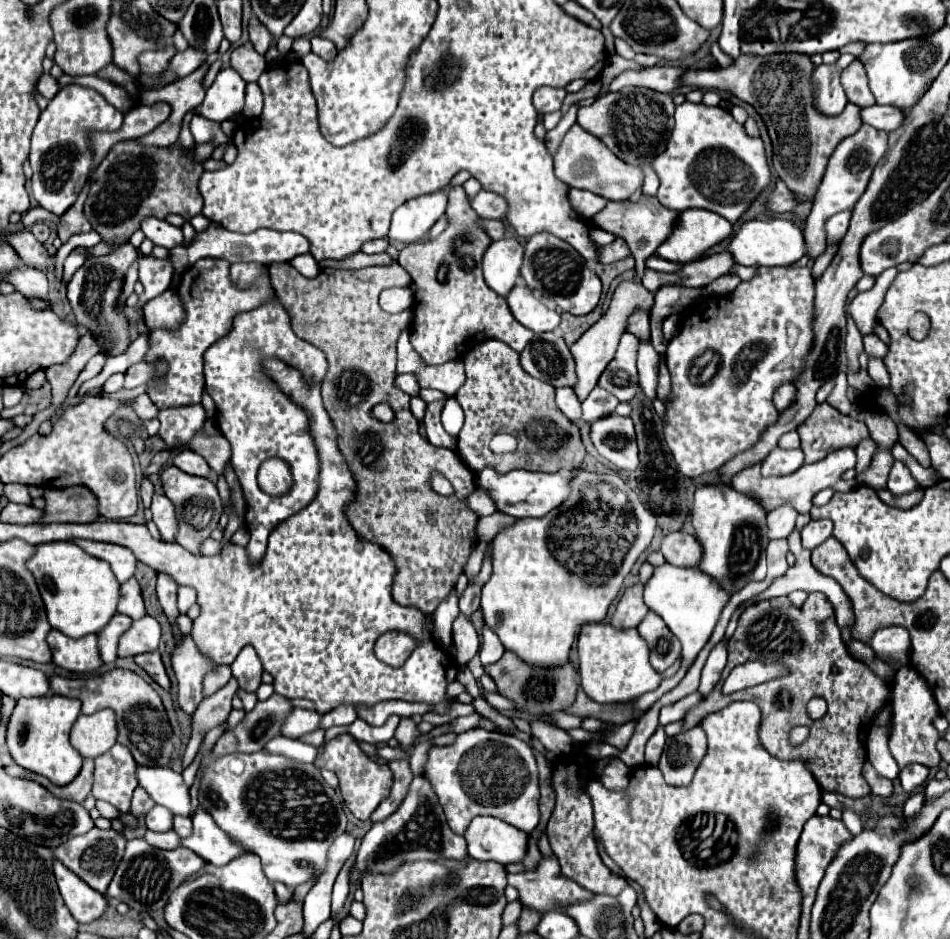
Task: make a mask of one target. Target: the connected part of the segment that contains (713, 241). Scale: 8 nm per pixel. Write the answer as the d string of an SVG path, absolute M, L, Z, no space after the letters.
M689 209L683 211L669 239L657 249L657 255L675 263L699 259L705 251L731 237L733 225L713 211Z

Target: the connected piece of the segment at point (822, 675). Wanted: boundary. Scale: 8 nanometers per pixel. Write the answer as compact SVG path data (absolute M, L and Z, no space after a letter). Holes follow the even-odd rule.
M811 593L801 607L795 607L787 597L767 599L761 603L749 605L737 623L737 629L727 645L729 661L723 671L717 687L693 709L685 715L685 729L699 725L699 721L729 705L731 701L753 701L761 707L761 745L777 759L795 759L805 757L809 761L809 769L817 779L823 791L841 793L845 797L863 797L869 793L869 783L863 779L863 763L865 755L865 739L869 727L873 725L875 713L889 705L893 697L893 687L889 681L877 677L867 663L857 661L847 651L841 631L835 623L833 605L821 593ZM747 661L763 661L763 663L783 663L789 667L789 675L771 679L767 683L747 687L737 693L723 693L723 681L731 673L733 667ZM833 667L839 671L833 673ZM813 697L823 697L829 705L829 711L823 719L813 721L807 715L807 703ZM797 725L811 727L809 739L801 745L789 743L789 731Z

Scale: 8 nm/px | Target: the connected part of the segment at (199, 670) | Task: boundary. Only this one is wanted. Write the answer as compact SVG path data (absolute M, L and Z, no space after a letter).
M191 635L175 645L173 671L179 681L179 707L183 711L193 713L201 703L201 681L209 667L213 667L213 661L197 649Z

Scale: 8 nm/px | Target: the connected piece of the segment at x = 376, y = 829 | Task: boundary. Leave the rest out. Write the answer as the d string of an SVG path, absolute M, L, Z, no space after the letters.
M417 775L413 777L409 793L401 803L399 811L395 811L385 821L375 823L362 839L355 863L349 873L349 881L353 883L361 881L365 873L391 875L393 871L397 871L397 867L401 867L401 863L439 861L439 859L455 859L455 861L469 859L467 843L463 837L455 835L449 829L443 817L443 809L437 801L437 795L429 787L427 779L423 775Z

